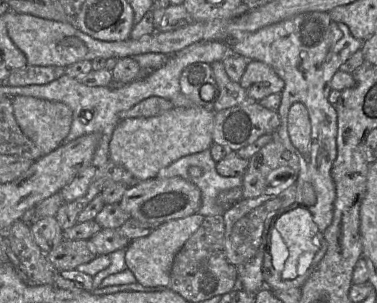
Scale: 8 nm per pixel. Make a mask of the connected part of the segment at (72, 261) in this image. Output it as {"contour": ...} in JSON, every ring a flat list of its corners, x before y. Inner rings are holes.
{"contour":[[63,240,46,254,49,263,57,272,76,269,77,266,92,261,96,256,89,241,86,240]]}

